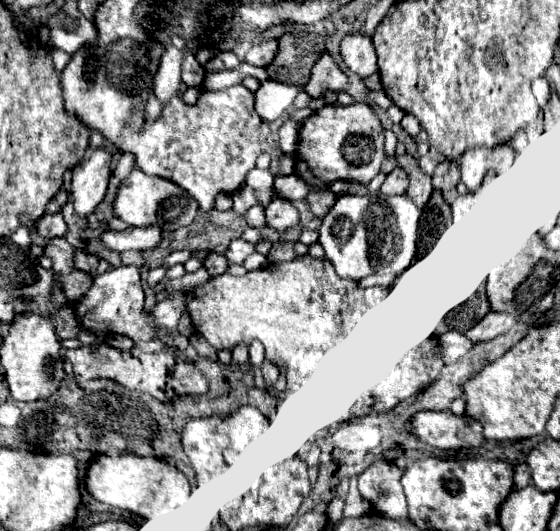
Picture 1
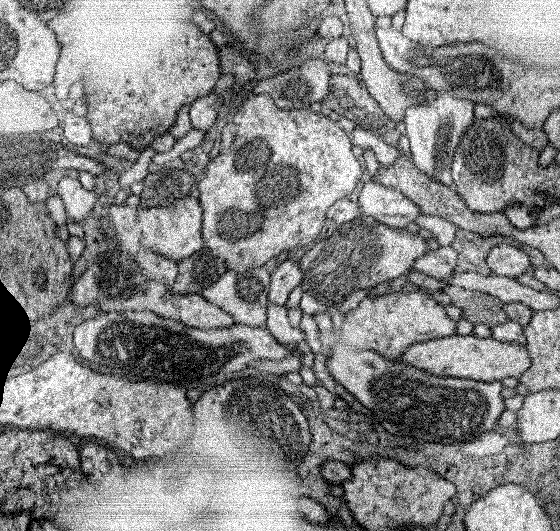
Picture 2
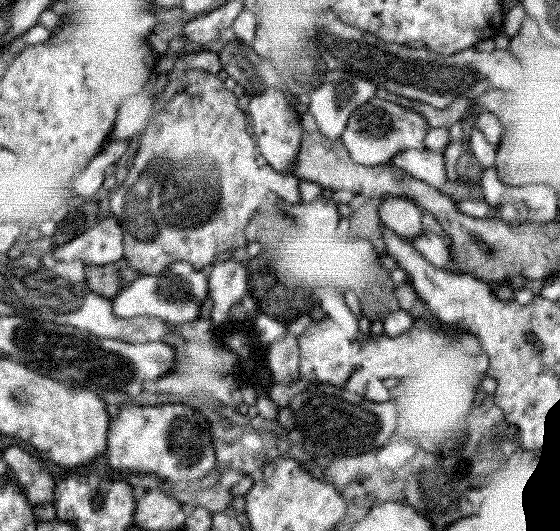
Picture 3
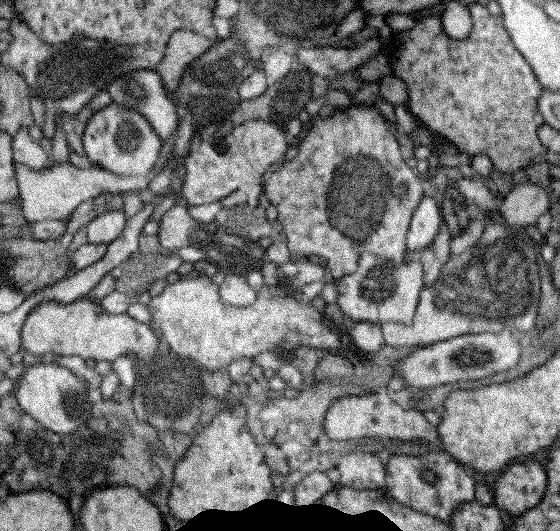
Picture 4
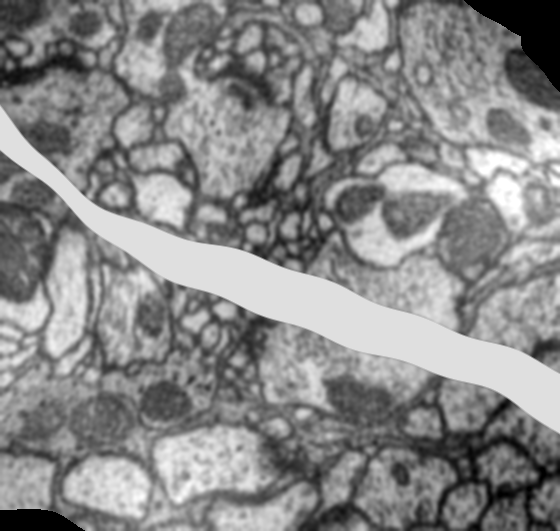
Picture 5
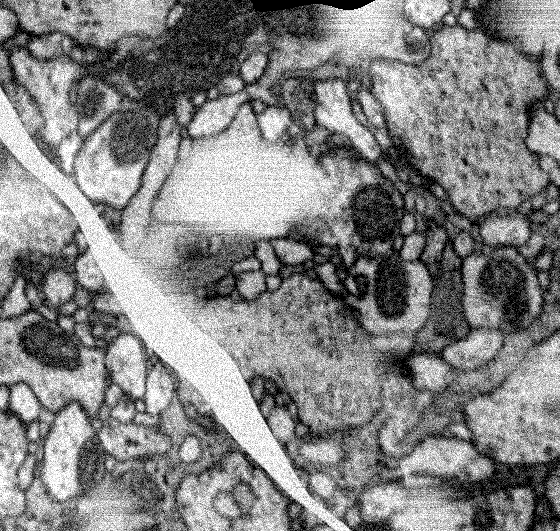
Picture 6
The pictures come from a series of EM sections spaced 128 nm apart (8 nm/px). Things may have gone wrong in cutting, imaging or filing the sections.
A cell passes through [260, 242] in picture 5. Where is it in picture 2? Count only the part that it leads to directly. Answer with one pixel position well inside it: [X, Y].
[438, 409]

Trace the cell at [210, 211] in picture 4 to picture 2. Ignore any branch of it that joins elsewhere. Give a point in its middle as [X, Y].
[444, 231]

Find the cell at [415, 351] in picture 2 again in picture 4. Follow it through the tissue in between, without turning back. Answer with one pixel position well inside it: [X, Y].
[76, 328]

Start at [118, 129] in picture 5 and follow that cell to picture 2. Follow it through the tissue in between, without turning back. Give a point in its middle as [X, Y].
[508, 262]

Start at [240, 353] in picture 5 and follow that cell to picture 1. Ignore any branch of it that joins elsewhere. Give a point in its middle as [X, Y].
[256, 354]

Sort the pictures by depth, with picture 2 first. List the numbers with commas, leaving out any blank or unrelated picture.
2, 3, 4, 6, 1, 5

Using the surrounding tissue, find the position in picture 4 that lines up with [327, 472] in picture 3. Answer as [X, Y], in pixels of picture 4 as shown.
[186, 461]

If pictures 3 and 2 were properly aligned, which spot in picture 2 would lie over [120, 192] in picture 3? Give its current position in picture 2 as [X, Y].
[207, 176]

